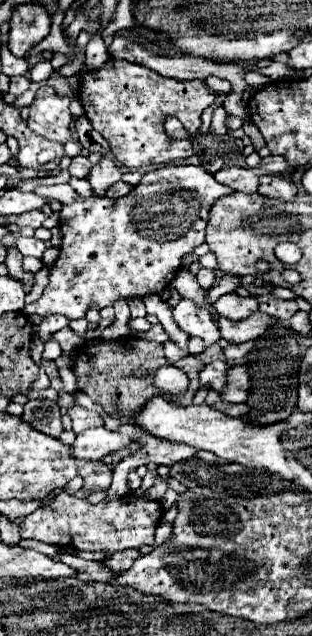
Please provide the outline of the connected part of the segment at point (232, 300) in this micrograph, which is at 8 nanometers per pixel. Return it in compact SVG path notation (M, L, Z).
M229 293L229 295L219 297L215 301L215 309L225 319L243 321L245 317L255 313L259 307L257 307L257 301L253 297L239 297L237 293Z

